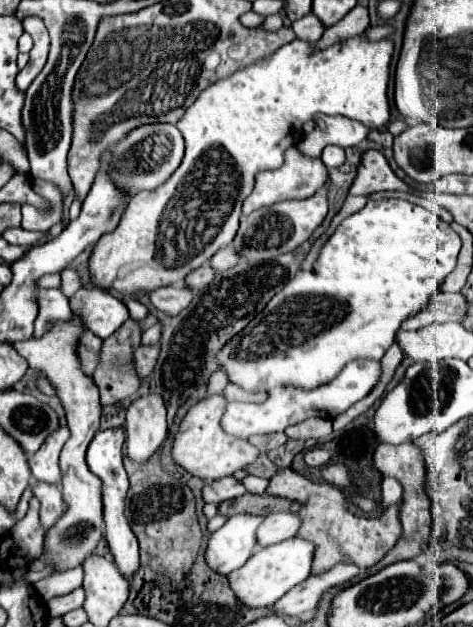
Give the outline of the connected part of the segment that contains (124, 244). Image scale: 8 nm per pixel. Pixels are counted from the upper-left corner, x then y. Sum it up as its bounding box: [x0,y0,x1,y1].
[88,38,394,296]

